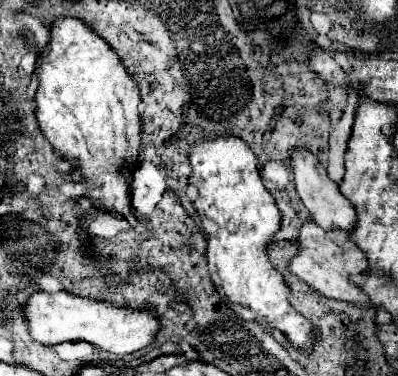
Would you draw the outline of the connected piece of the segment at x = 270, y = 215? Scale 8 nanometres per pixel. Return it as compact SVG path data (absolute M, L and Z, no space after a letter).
M221 135L217 139L191 143L189 165L189 185L199 191L193 205L199 213L207 241L209 275L219 295L225 295L223 299L237 309L243 319L265 319L271 329L285 333L293 345L309 349L313 343L313 327L293 309L281 273L277 273L267 259L267 245L279 229L281 213L261 181L257 157L241 137Z

